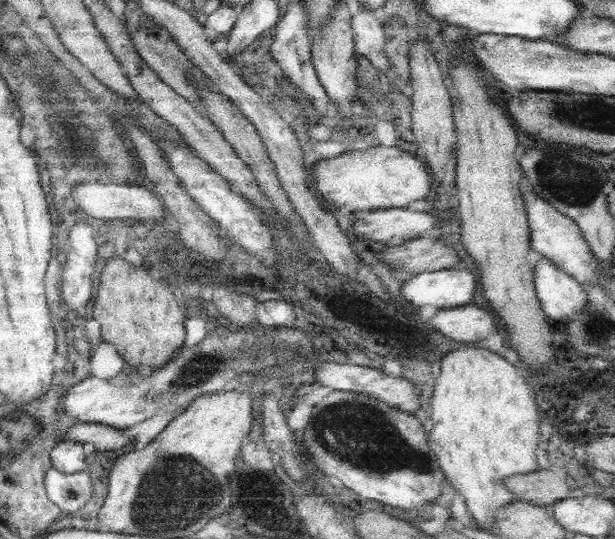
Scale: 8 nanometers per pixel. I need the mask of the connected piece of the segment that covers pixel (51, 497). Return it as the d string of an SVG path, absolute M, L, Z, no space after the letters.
M49 468L44 475L44 491L47 500L54 504L62 515L69 516L87 504L93 493L93 482L85 469L65 474Z

